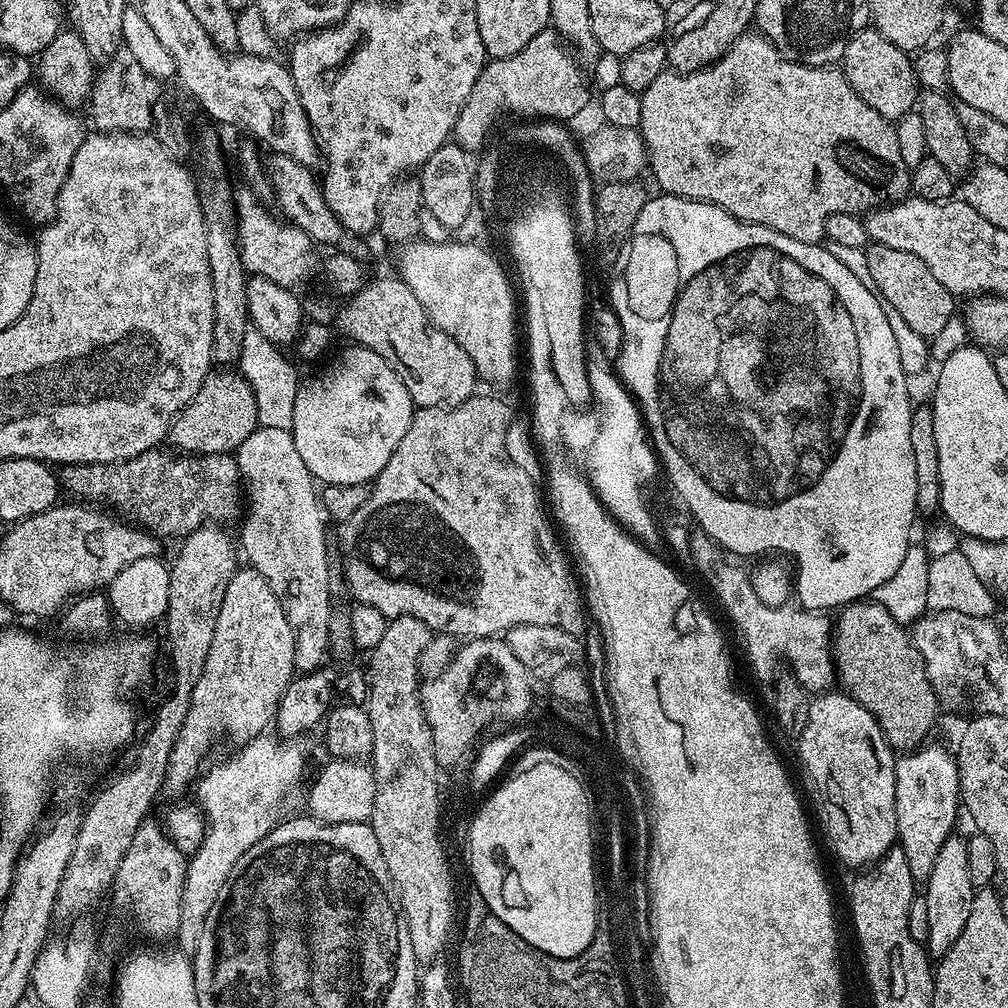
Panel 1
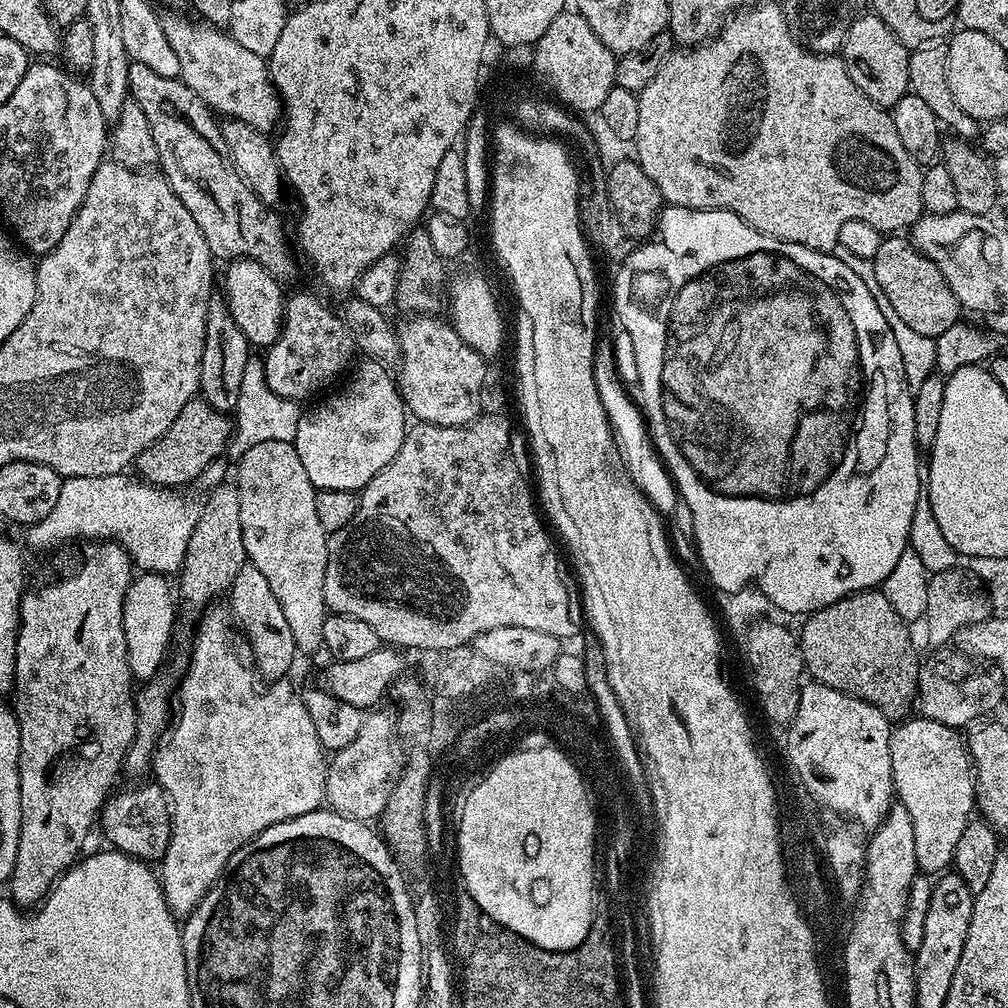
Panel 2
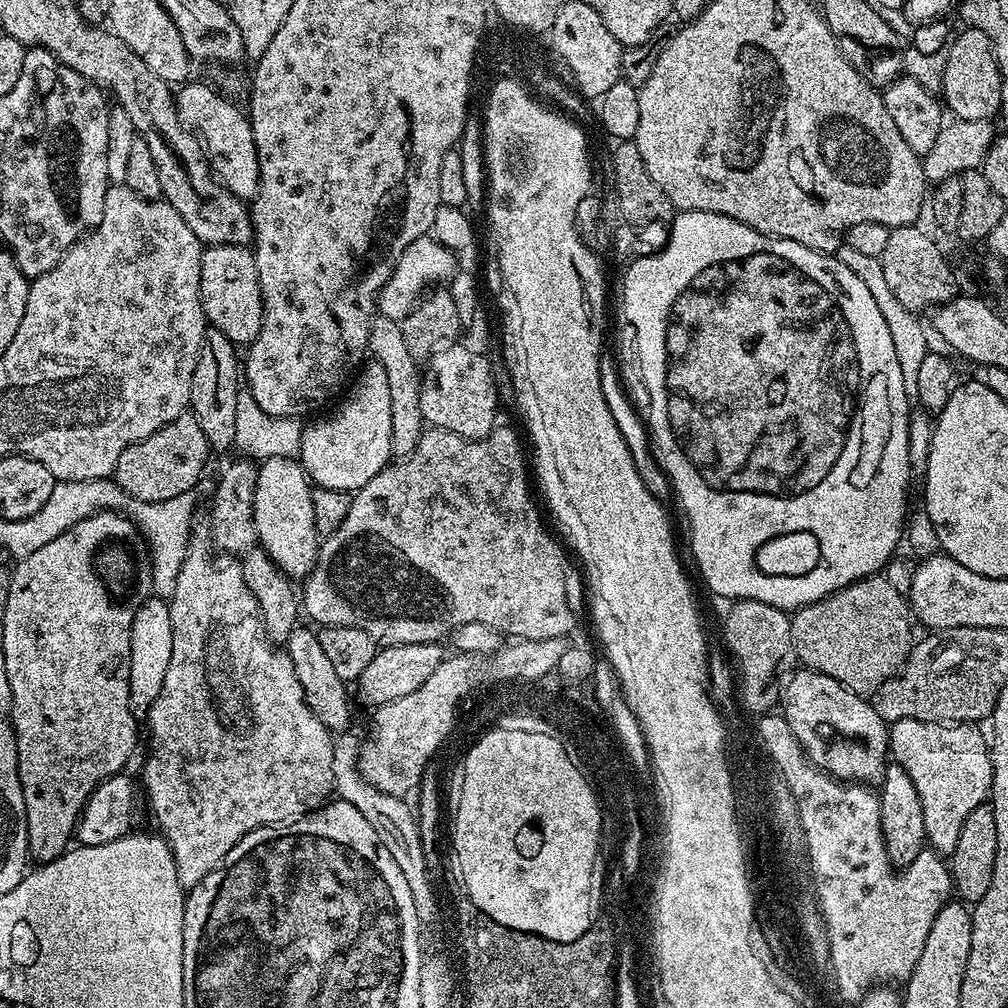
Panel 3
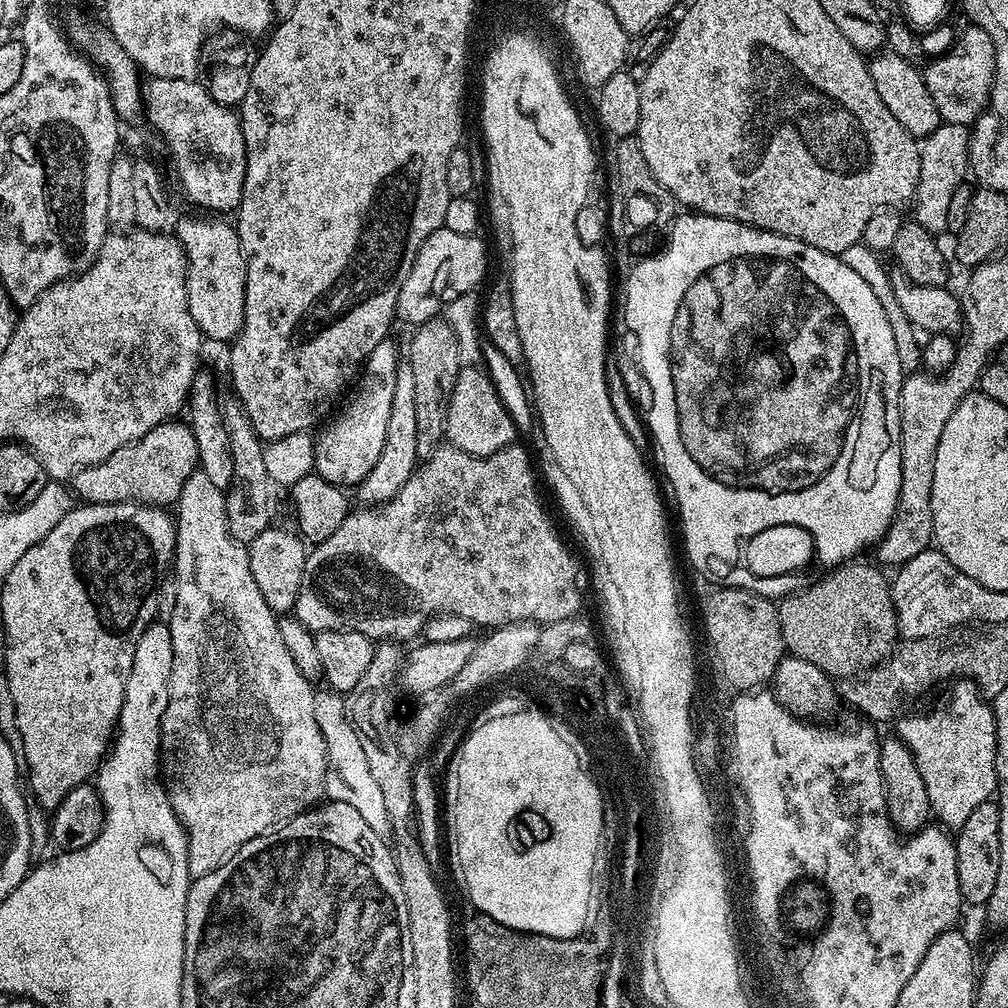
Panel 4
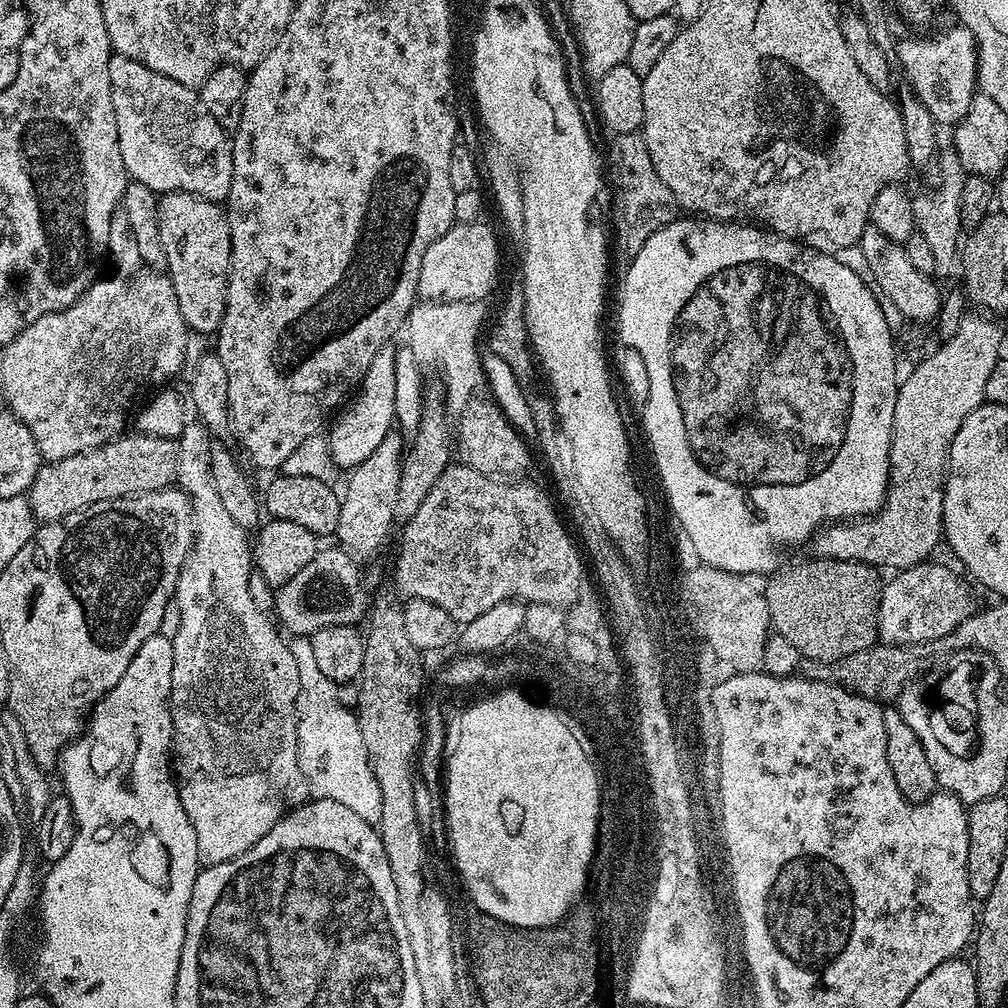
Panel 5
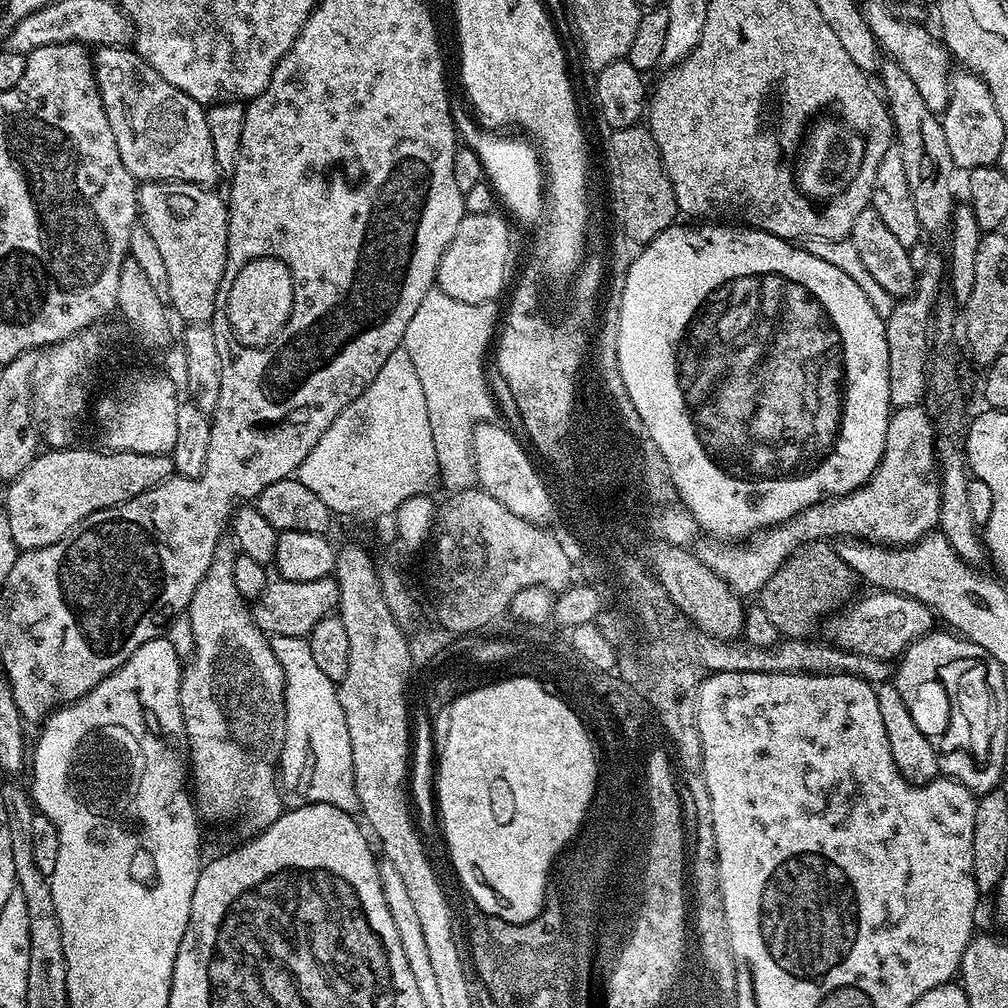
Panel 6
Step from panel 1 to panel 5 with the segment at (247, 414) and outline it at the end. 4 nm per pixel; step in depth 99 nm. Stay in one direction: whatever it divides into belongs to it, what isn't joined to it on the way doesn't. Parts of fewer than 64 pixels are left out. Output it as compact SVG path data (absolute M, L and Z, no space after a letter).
M121 434L109 444L70 458L41 463L38 478L34 478L32 489L26 493L35 519L40 522L61 520L66 514L94 506L94 502L124 500L128 496L173 487L178 474L176 441L143 434L128 435Z

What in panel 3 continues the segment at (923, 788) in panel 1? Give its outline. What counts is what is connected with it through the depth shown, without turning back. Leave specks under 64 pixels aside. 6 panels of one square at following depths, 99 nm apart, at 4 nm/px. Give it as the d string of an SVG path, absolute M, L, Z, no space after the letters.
M893 720L888 730L888 751L891 759L906 774L918 792L922 802L922 822L926 822L926 844L931 851L951 854L958 846L958 834L962 834L962 822L970 815L974 806L985 803L992 790L992 758L990 744L979 732L975 723L970 724L926 724L922 720Z

